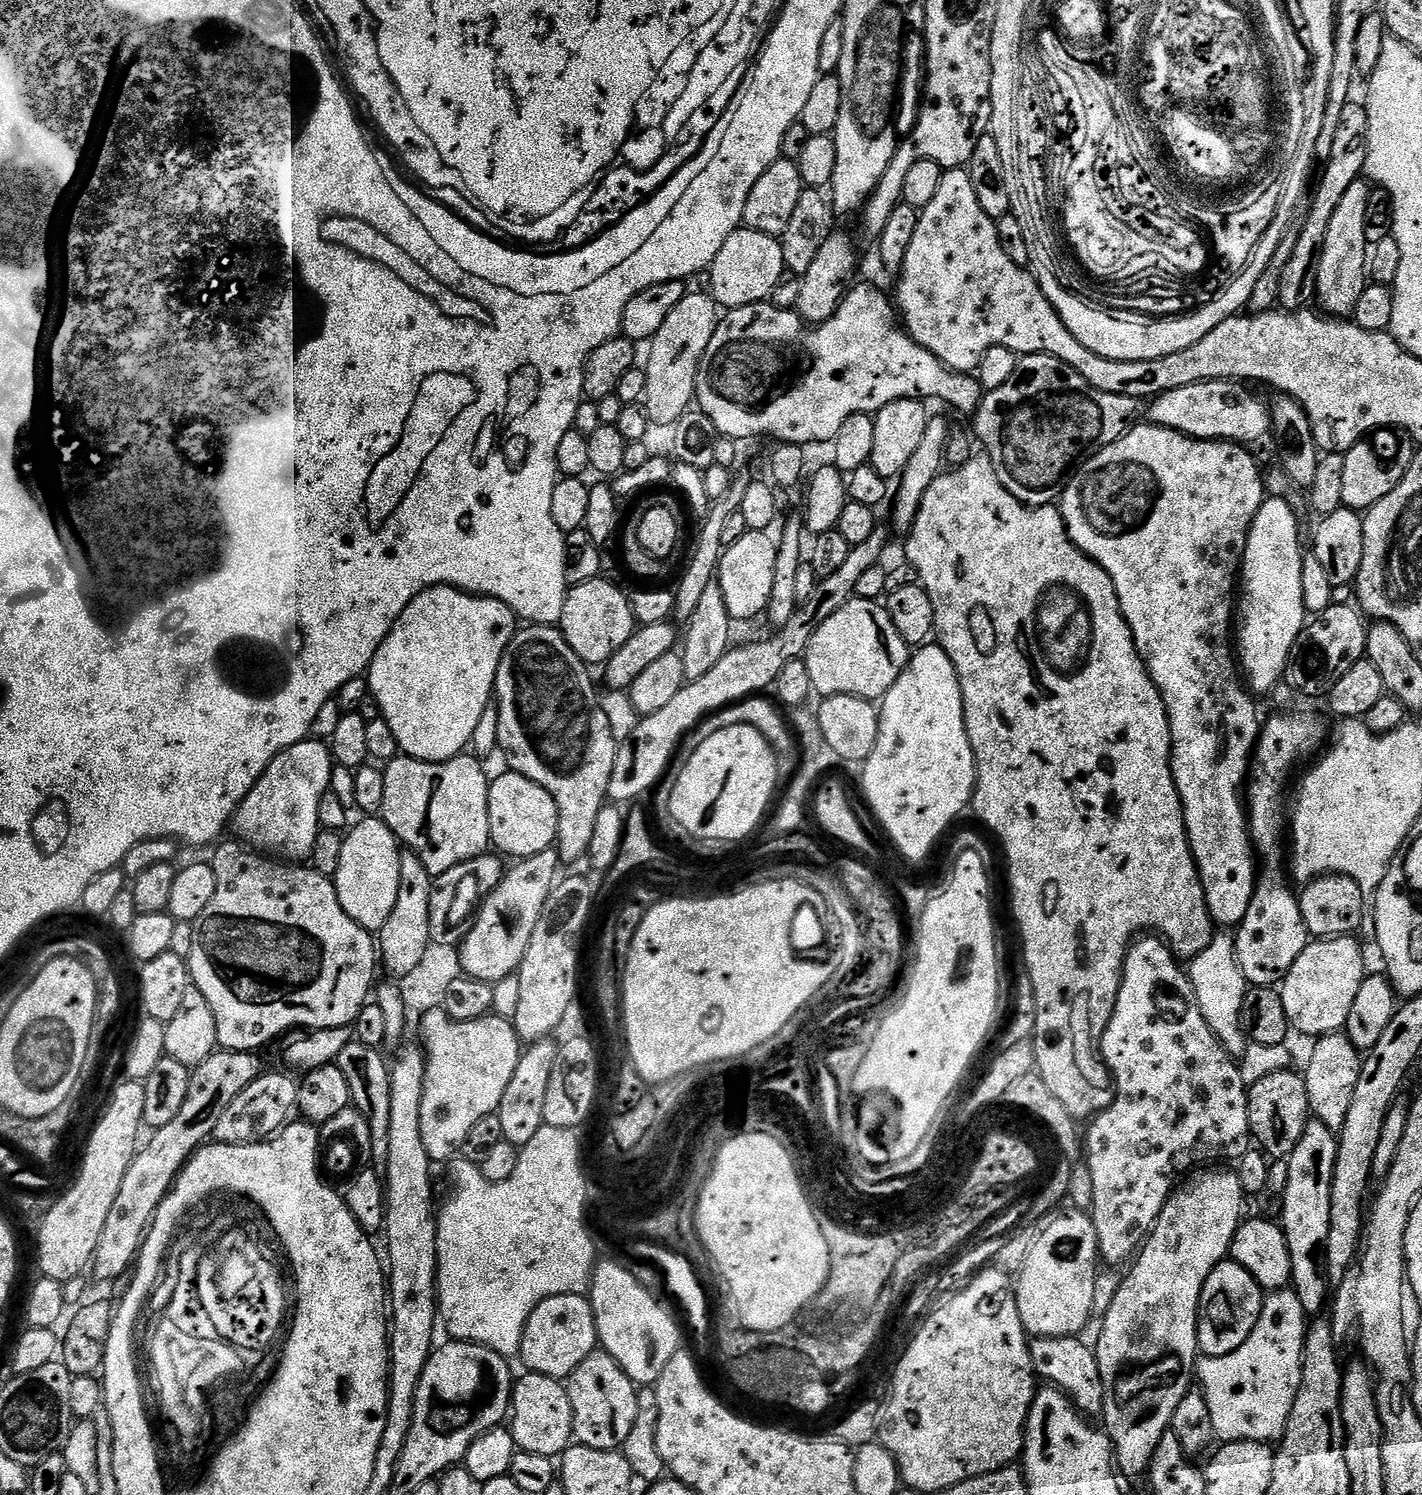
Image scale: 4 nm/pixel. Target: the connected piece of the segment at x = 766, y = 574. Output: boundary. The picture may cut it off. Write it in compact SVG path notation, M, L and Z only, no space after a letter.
M748 530L742 538L725 547L720 554L718 581L722 596L725 598L726 610L731 619L755 621L756 616L763 617L770 602L770 594L774 585L774 568L777 541L768 537L767 531L754 532Z

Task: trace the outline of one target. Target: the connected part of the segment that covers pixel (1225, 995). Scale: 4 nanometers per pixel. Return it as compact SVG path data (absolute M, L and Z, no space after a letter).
M1228 934L1213 935L1210 946L1206 946L1202 954L1198 954L1191 960L1186 971L1196 991L1202 1018L1206 1018L1210 1030L1214 1030L1224 1049L1232 1057L1240 1058L1244 1052L1244 1044L1246 1045L1244 1029L1240 1027L1240 1015L1242 1002L1246 998L1250 985L1238 966L1235 939Z

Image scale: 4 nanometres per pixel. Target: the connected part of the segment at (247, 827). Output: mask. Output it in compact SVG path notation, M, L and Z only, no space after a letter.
M309 738L280 752L235 812L232 828L238 832L237 837L251 849L280 860L302 862L309 859L321 827L320 802L326 791L329 791L333 767L334 759L331 749L325 741L319 739Z

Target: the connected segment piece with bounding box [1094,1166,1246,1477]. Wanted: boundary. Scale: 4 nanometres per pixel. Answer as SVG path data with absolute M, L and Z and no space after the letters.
M1208 1166L1203 1170L1193 1171L1191 1175L1173 1191L1172 1195L1168 1197L1162 1214L1156 1219L1156 1224L1152 1227L1152 1235L1144 1241L1142 1247L1139 1249L1134 1263L1127 1269L1127 1271L1129 1270L1128 1276L1126 1272L1126 1275L1120 1281L1120 1289L1118 1290L1118 1294L1114 1294L1114 1302L1110 1306L1110 1310L1102 1317L1101 1324L1104 1325L1100 1328L1100 1337L1097 1338L1096 1344L1094 1343L1094 1351L1098 1358L1098 1370L1102 1374L1102 1382L1104 1383L1104 1410L1102 1413L1102 1421L1104 1420L1105 1425L1103 1424L1103 1427L1108 1433L1108 1437L1112 1440L1115 1463L1125 1477L1127 1477L1126 1475L1143 1477L1148 1469L1151 1468L1152 1459L1158 1450L1158 1442L1162 1442L1162 1438L1170 1431L1170 1425L1174 1418L1174 1410L1178 1410L1178 1403L1182 1402L1182 1398L1192 1386L1190 1380L1194 1378L1195 1365L1199 1353L1197 1327L1200 1324L1200 1295L1202 1294L1202 1286L1206 1286L1206 1278L1210 1278L1214 1266L1223 1264L1226 1257L1231 1253L1234 1234L1240 1229L1241 1223L1246 1216L1246 1213L1244 1213L1246 1197L1242 1190L1242 1182L1238 1178L1238 1174L1235 1170L1229 1170L1229 1172L1227 1172L1224 1168L1227 1167Z

